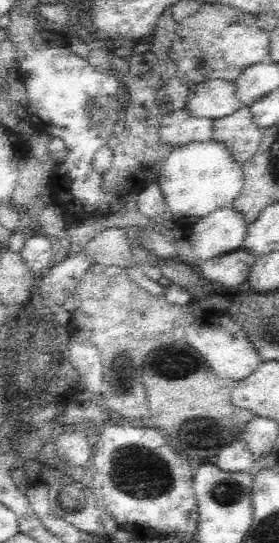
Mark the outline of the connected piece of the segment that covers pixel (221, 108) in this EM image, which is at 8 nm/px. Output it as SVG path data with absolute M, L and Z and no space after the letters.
M212 79L196 85L196 89L188 95L186 109L194 117L208 117L208 119L220 119L228 113L234 113L240 107L240 101L236 99L234 85L230 81Z

